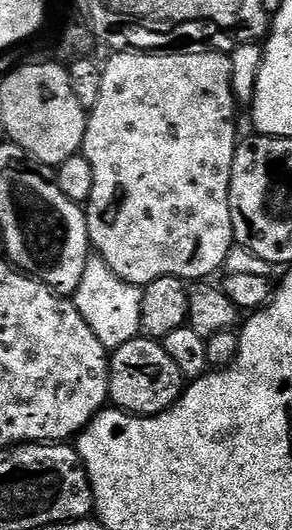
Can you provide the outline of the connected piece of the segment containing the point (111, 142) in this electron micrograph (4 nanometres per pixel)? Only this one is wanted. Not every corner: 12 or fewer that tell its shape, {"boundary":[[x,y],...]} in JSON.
{"boundary":[[117,52],[92,249],[144,288],[235,245],[225,52]]}

